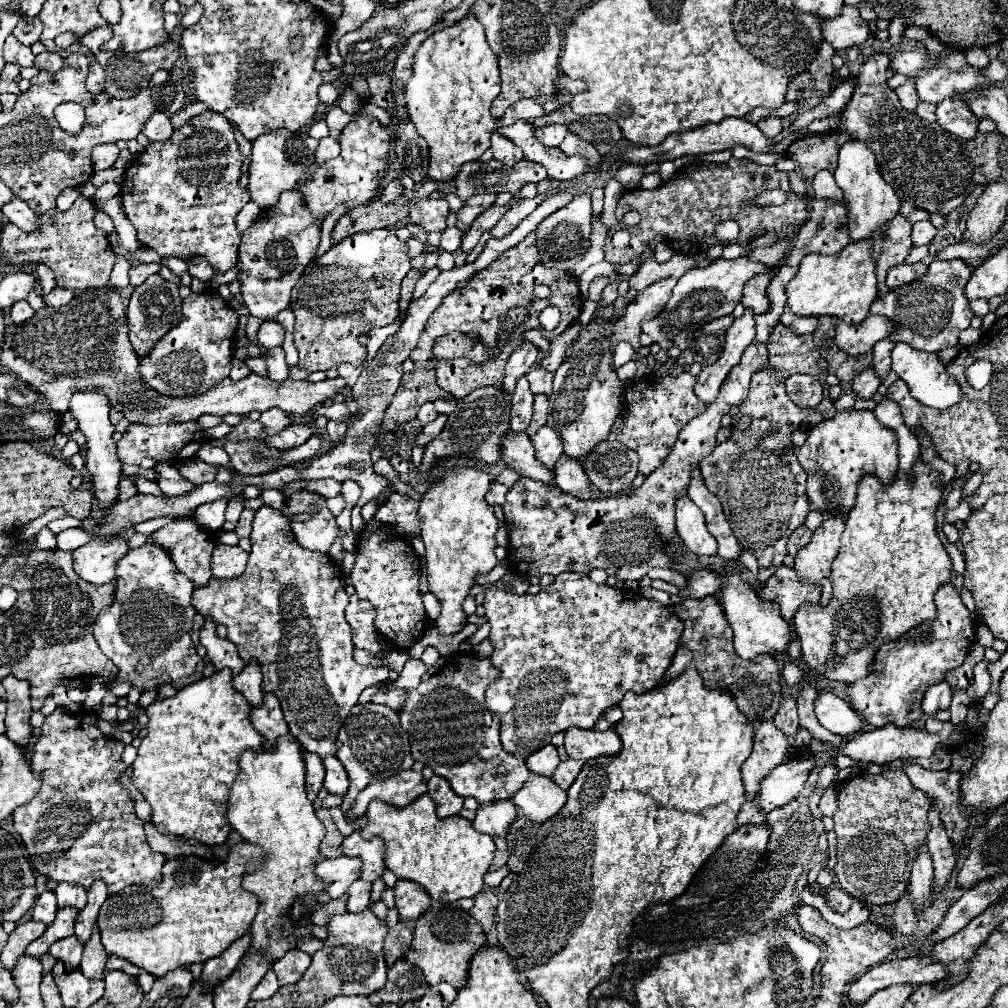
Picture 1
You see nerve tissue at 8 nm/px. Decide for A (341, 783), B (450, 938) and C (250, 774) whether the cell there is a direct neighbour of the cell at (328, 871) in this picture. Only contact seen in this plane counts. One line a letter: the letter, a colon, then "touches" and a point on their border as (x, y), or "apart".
A: apart
B: apart
C: touches (317, 875)

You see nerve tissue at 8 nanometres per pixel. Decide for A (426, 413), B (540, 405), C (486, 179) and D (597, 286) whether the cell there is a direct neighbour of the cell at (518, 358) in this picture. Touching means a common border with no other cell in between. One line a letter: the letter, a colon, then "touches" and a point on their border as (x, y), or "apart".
A: apart
B: apart
C: apart
D: apart

